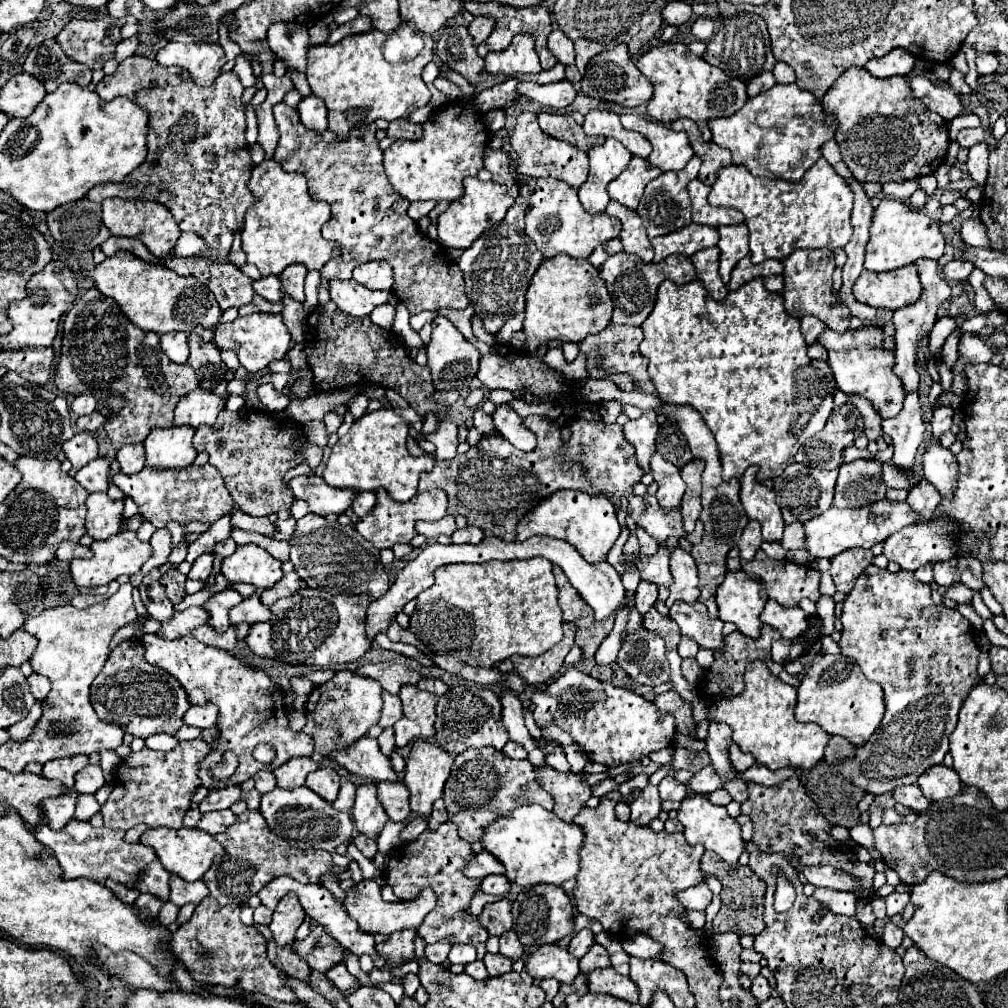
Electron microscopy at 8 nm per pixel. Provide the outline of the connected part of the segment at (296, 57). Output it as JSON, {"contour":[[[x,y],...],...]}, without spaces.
{"contour":[[[275,22],[267,34],[269,48],[281,58],[289,68],[305,72],[307,66],[307,50],[309,50],[309,34],[307,26]]]}

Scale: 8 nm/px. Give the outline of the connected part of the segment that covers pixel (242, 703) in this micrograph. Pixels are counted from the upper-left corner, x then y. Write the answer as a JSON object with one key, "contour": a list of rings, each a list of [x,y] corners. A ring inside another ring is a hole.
{"contour":[[[147,634],[147,636],[143,636],[143,646],[145,646],[145,660],[149,664],[165,670],[167,674],[175,676],[181,682],[181,686],[185,688],[187,698],[193,706],[217,704],[217,708],[219,708],[219,716],[215,722],[217,748],[213,748],[213,752],[201,762],[201,770],[199,770],[199,778],[205,788],[211,790],[211,788],[239,786],[241,782],[253,778],[259,770],[267,770],[267,768],[275,770],[295,756],[313,754],[313,738],[309,738],[305,732],[293,732],[289,728],[285,694],[277,686],[277,682],[273,682],[269,678],[269,674],[265,670],[259,670],[259,668],[243,662],[239,656],[235,656],[231,652],[205,646],[199,640],[195,640],[191,634],[177,638],[177,640],[163,640],[163,638],[157,638],[155,634]],[[259,742],[269,742],[275,746],[277,758],[273,760],[273,764],[267,766],[253,758],[251,752]],[[227,750],[231,750],[239,756],[239,766],[229,780],[217,782],[209,776],[209,768],[213,764],[219,764],[221,754]]]}

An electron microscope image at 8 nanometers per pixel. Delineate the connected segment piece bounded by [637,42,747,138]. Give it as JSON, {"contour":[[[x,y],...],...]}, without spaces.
{"contour":[[[669,42],[655,46],[639,58],[637,68],[647,76],[655,90],[653,98],[647,102],[647,114],[663,124],[671,124],[683,116],[691,118],[699,124],[705,138],[709,138],[709,120],[733,116],[747,102],[745,84],[741,80],[727,78],[723,70],[717,70],[715,66],[703,62],[703,58],[691,54],[685,44]]]}

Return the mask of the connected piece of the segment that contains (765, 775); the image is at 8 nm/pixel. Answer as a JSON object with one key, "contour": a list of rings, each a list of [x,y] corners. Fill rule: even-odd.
{"contour":[[[755,762],[749,770],[745,772],[739,772],[737,778],[741,778],[743,782],[755,782],[755,784],[761,784],[761,786],[775,786],[777,782],[783,782],[785,778],[789,776],[795,776],[795,774],[801,774],[801,770],[793,770],[793,768],[785,768],[785,770],[769,770],[765,766],[761,766],[759,762]]]}

